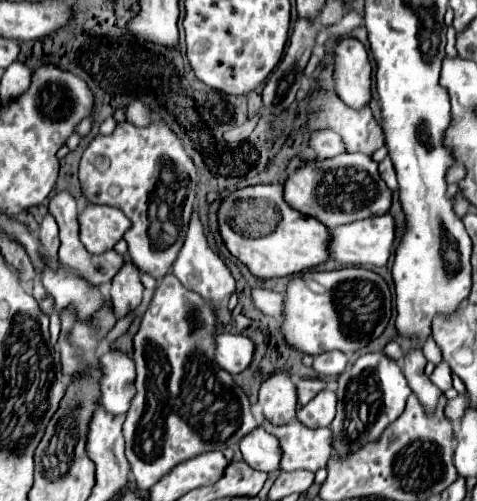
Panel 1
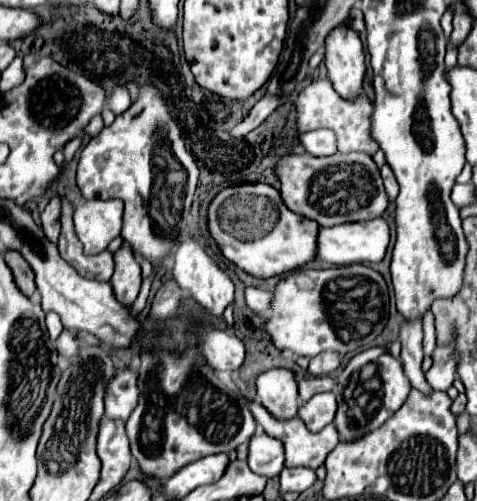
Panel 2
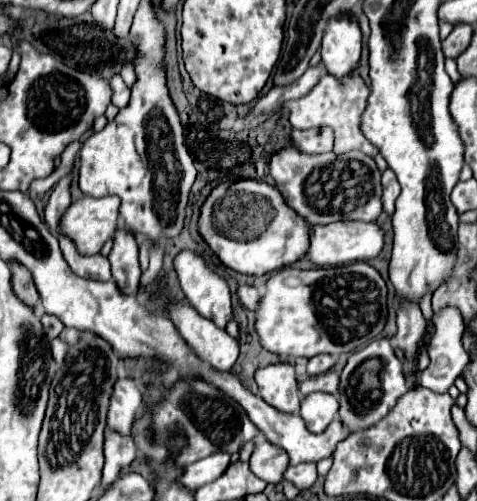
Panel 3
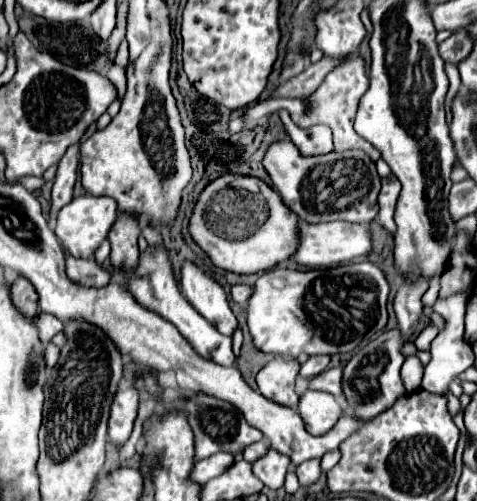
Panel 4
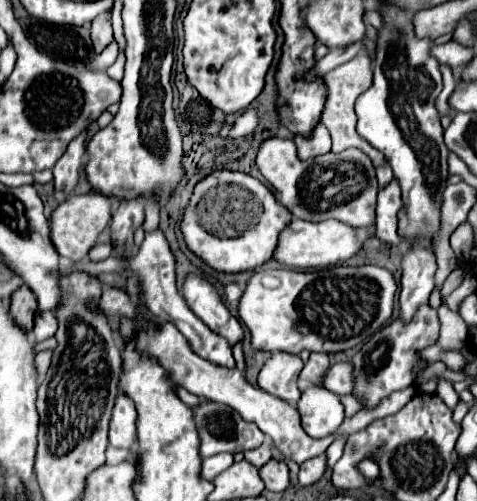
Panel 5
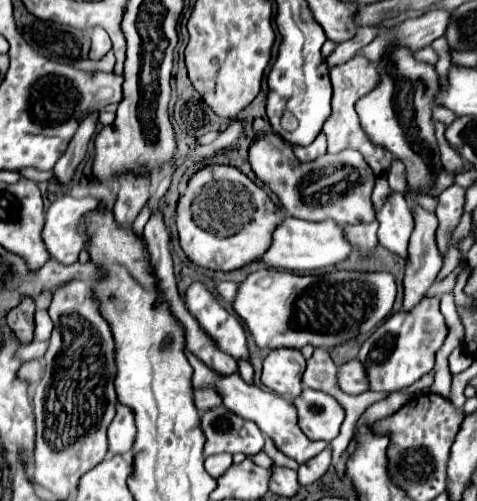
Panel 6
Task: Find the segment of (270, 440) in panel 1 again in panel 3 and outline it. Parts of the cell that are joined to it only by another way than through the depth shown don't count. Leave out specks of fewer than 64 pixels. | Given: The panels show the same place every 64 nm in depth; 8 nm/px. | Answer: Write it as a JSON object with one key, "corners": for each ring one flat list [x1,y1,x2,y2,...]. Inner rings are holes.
{"corners":[[258,438,256,448,250,458,250,470,268,484,280,484,284,478,284,472,288,468,288,456,280,448,274,448,264,438]]}

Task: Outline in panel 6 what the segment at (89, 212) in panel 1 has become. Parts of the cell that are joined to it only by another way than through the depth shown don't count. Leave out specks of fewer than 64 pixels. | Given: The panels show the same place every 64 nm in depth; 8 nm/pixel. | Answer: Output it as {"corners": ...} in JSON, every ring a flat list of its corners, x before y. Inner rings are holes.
{"corners":[[62,196,48,206,44,214,42,242,54,260,60,264,74,264,78,260,80,250,86,246,86,238,78,234,78,220,82,214,98,208,98,204,100,200,92,196]]}

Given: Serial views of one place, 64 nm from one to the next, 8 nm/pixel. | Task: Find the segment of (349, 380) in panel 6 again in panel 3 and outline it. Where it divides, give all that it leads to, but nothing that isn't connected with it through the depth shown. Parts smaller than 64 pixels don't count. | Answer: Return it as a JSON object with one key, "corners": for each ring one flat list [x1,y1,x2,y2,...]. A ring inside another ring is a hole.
{"corners":[[330,370,326,374,308,378,302,382,302,396,308,396,312,392,328,392,328,394,336,394,338,392,338,384,340,384,340,374]]}

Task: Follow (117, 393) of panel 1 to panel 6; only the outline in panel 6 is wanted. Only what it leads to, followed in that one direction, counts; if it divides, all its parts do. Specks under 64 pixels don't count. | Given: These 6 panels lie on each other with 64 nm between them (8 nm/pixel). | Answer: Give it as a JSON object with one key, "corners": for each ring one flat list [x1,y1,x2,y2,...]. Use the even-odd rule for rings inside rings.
{"corners":[[118,404,116,418,112,420,108,428,108,452,110,454,126,454,132,450,136,436,136,426,134,426,134,414,130,408,124,408]]}

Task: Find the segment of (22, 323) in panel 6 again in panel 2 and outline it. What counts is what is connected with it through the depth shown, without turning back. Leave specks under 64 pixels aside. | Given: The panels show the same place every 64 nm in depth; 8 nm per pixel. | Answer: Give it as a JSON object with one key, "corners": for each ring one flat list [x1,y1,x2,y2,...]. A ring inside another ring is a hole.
{"corners":[[6,252,4,260,14,274,14,282,18,286,18,290,24,296,32,298,36,294,36,284,34,284,34,272,28,268,26,260,22,260,22,256,18,256,18,252]]}

